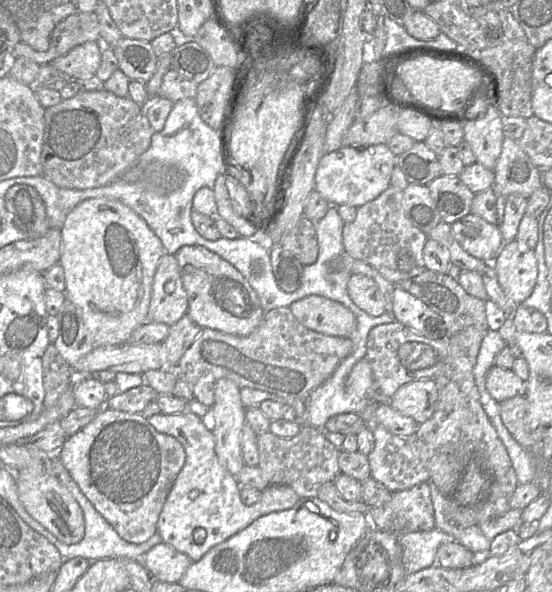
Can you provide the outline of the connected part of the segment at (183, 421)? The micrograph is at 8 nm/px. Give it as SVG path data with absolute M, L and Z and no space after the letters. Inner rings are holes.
M192 411L182 414L158 413L147 421L158 432L177 439L184 447L185 463L177 475L157 521L162 542L187 555L193 562L200 560L211 548L247 528L261 516L291 509L300 499L285 485L269 485L259 501L246 506L240 499L241 486L219 462L215 438L207 419Z

